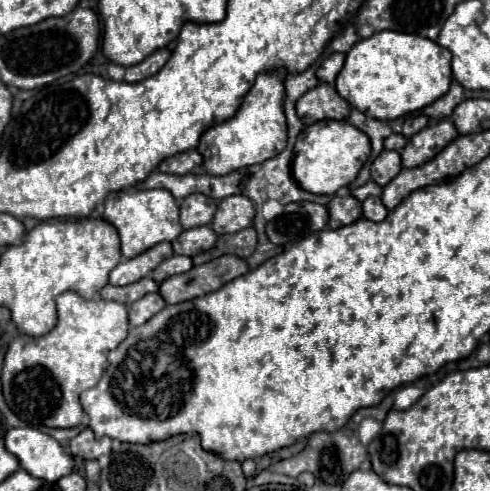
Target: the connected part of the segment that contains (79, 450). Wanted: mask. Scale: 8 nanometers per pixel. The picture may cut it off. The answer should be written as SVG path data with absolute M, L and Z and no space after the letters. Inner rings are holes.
M84 428L76 438L70 440L70 450L74 456L80 456L84 460L100 458L102 454L108 454L112 448L112 440L108 436L96 438L90 428Z

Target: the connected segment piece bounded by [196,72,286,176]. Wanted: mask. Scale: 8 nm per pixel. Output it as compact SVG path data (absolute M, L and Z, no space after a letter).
M278 72L260 74L244 96L236 114L222 124L216 124L204 130L198 152L202 154L200 168L210 176L224 176L238 168L246 168L252 164L260 164L268 158L278 156L286 146L286 120L284 120L284 86L278 78Z

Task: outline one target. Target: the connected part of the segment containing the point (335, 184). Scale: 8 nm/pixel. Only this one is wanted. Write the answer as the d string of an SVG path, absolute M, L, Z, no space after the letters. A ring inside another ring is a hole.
M320 120L306 126L294 144L292 174L300 188L312 194L336 194L342 186L350 186L370 156L370 140L364 132L348 122Z

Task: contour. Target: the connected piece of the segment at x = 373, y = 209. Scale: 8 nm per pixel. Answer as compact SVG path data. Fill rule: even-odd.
M368 196L364 202L362 202L362 216L372 220L372 222L380 222L384 220L388 214L388 210L384 208L382 200L376 198L376 196Z

